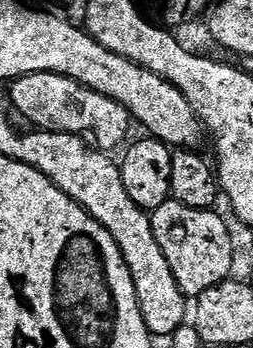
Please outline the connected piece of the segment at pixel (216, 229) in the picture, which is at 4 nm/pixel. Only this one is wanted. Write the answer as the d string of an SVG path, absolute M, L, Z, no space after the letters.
M174 200L161 204L151 214L153 236L173 268L173 276L188 299L195 300L199 294L206 292L214 285L227 281L232 267L232 245L223 216L214 209L198 210Z

